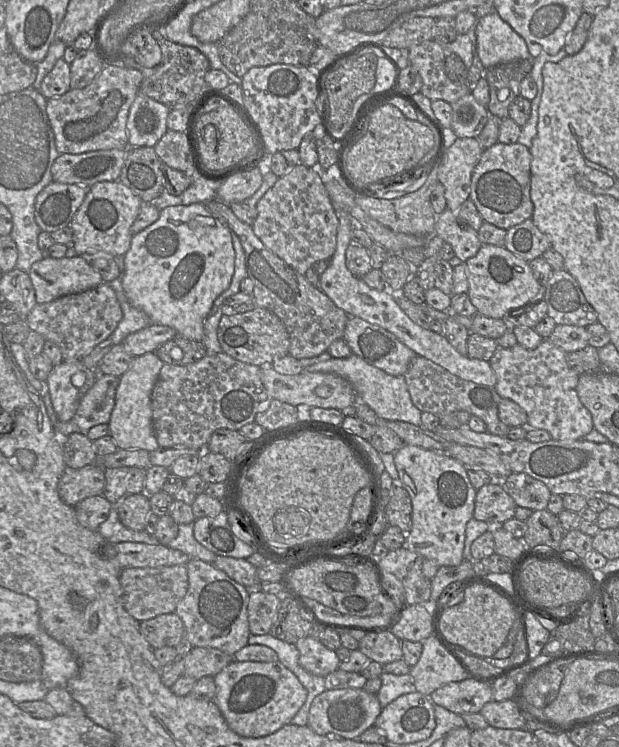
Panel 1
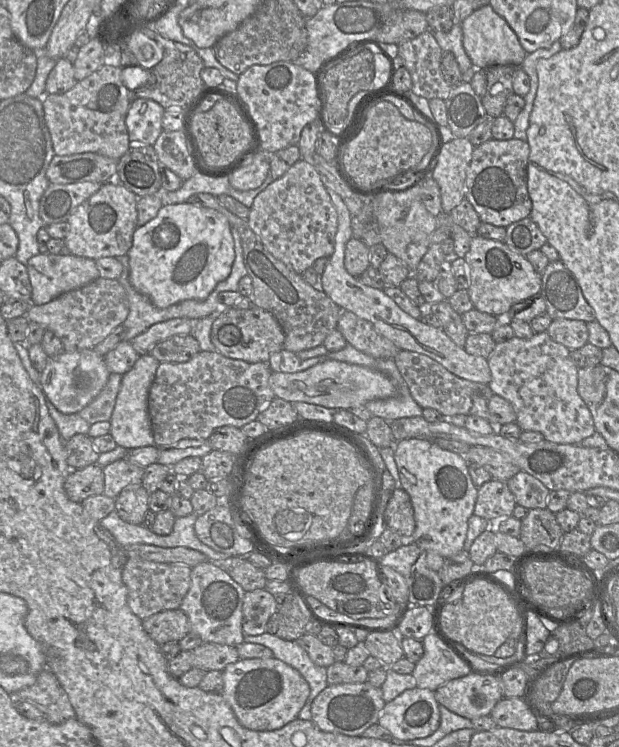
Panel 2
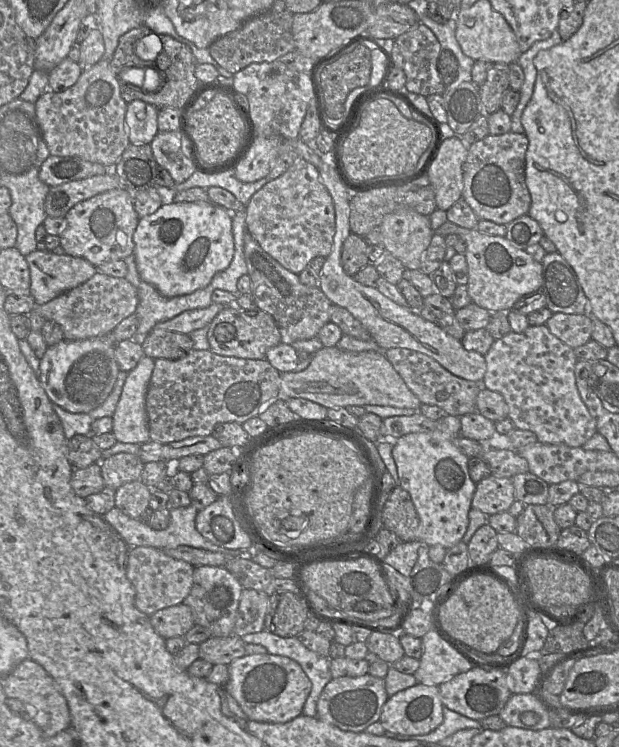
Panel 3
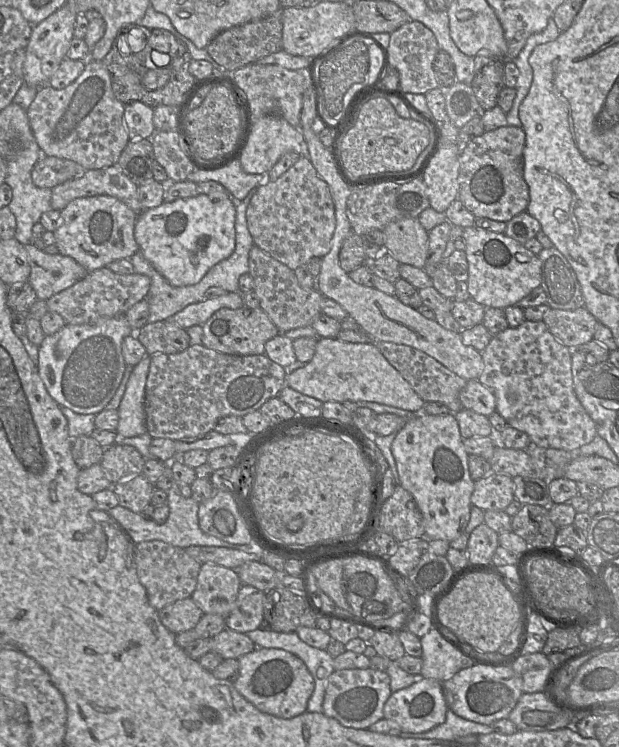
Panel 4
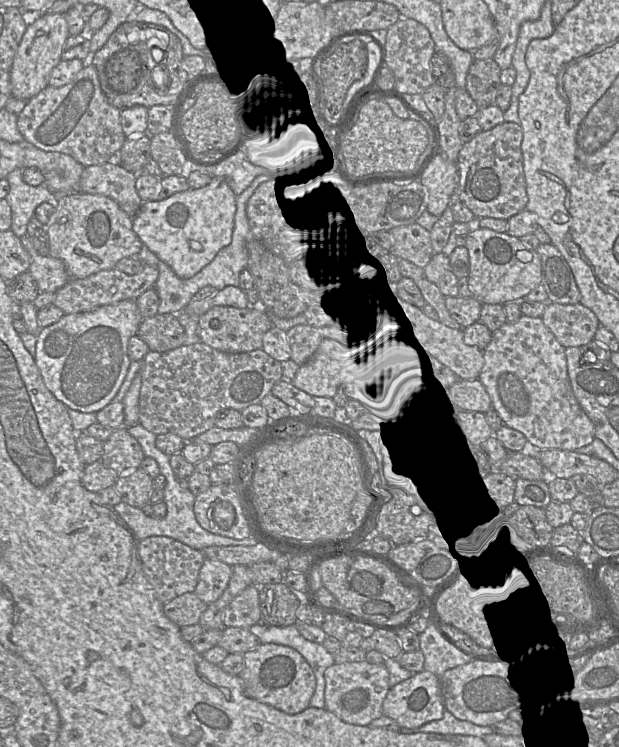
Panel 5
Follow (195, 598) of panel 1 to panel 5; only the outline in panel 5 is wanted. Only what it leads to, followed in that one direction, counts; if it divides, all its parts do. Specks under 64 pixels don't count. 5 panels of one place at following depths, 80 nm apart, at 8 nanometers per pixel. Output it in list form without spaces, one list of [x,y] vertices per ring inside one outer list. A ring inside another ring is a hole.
[[[205,559],[194,593],[207,605],[215,602],[227,588],[232,567],[216,559]]]

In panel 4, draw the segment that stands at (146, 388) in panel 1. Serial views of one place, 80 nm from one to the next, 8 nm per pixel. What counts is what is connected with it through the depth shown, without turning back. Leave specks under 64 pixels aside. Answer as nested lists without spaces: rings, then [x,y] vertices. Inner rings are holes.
[[[146,355],[134,366],[120,402],[117,426],[118,438],[139,436],[147,432],[145,424],[145,390],[151,355]]]

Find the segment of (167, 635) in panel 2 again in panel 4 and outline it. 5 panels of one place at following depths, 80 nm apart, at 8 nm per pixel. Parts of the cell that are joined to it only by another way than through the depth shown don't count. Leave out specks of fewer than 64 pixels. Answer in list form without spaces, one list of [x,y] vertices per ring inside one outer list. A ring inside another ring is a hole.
[[[191,597],[177,600],[158,610],[161,623],[172,633],[192,630],[204,614]]]

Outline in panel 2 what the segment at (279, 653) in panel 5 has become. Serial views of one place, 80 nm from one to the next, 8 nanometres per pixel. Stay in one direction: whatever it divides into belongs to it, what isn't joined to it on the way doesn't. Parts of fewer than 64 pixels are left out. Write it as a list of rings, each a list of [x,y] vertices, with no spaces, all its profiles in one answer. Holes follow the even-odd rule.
[[[272,658],[239,659],[223,669],[222,697],[238,722],[255,731],[277,730],[298,717],[310,686],[303,676],[285,662]]]

